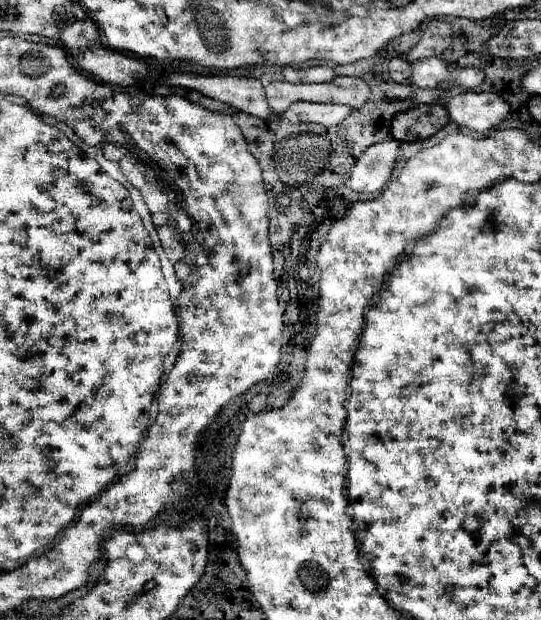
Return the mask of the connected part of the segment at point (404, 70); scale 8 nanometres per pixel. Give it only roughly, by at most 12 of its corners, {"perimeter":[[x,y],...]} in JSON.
{"perimeter":[[402,57],[392,59],[392,79],[404,83],[412,75],[410,63]]}

